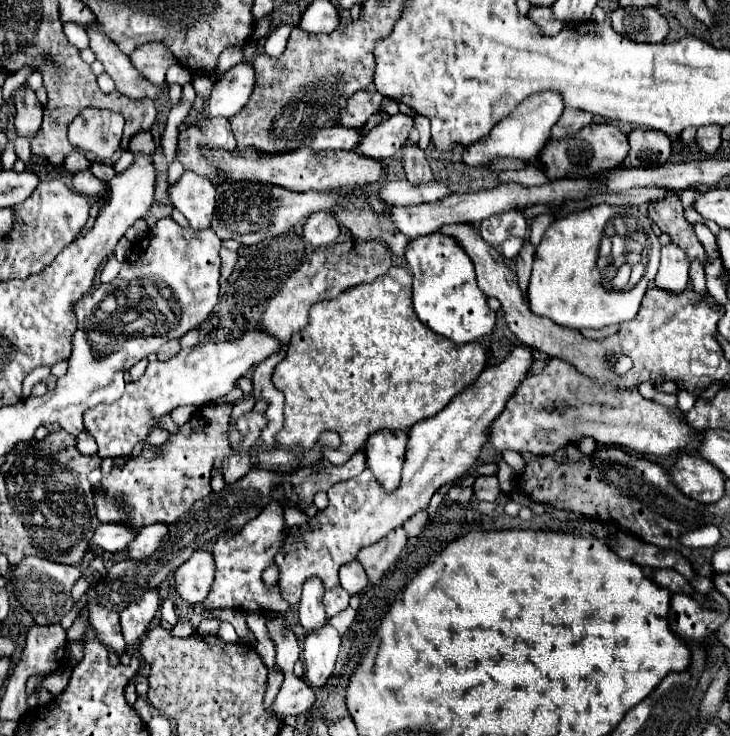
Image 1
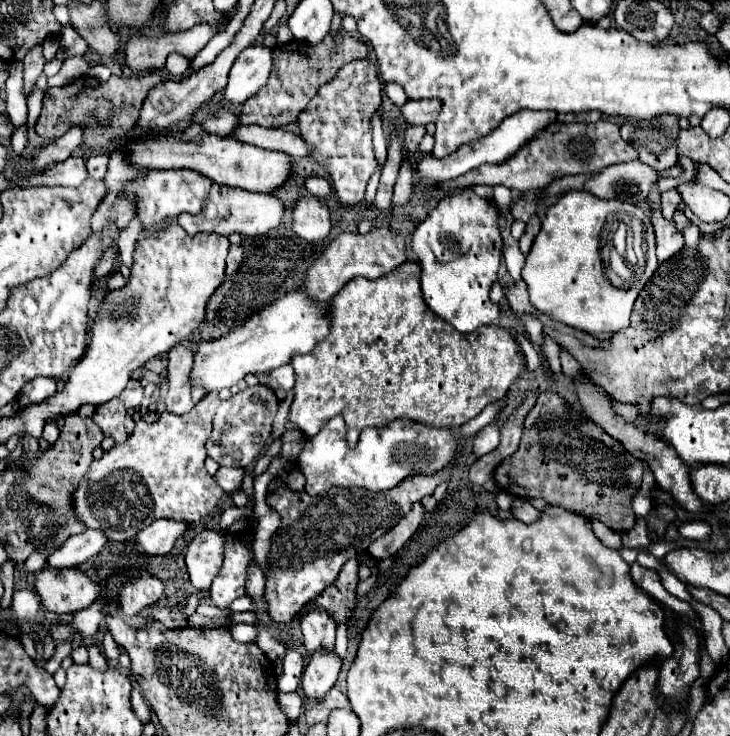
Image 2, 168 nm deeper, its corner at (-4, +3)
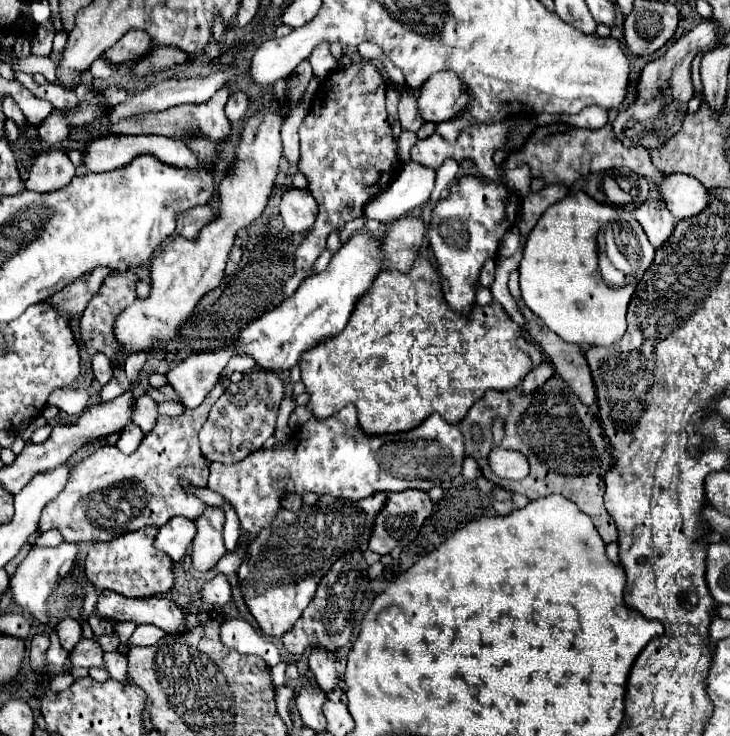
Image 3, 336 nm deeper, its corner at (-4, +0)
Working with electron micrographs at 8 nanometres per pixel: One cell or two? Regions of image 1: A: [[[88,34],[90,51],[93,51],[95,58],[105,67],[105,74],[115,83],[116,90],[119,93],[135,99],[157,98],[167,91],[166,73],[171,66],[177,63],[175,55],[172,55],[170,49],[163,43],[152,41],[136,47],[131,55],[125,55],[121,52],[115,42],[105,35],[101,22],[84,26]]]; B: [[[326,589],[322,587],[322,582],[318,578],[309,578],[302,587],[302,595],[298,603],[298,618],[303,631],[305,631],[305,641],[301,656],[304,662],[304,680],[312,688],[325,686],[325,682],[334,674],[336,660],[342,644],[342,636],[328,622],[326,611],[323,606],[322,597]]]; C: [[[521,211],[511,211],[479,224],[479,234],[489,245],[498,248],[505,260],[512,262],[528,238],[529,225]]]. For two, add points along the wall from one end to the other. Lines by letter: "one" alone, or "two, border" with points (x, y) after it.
A: two, border (128, 56), (132, 66), (147, 81), (154, 85), (165, 85)
B: two, border (328, 622), (319, 629), (312, 630), (305, 635)
C: two, border (523, 240), (517, 237), (510, 237), (499, 248)

